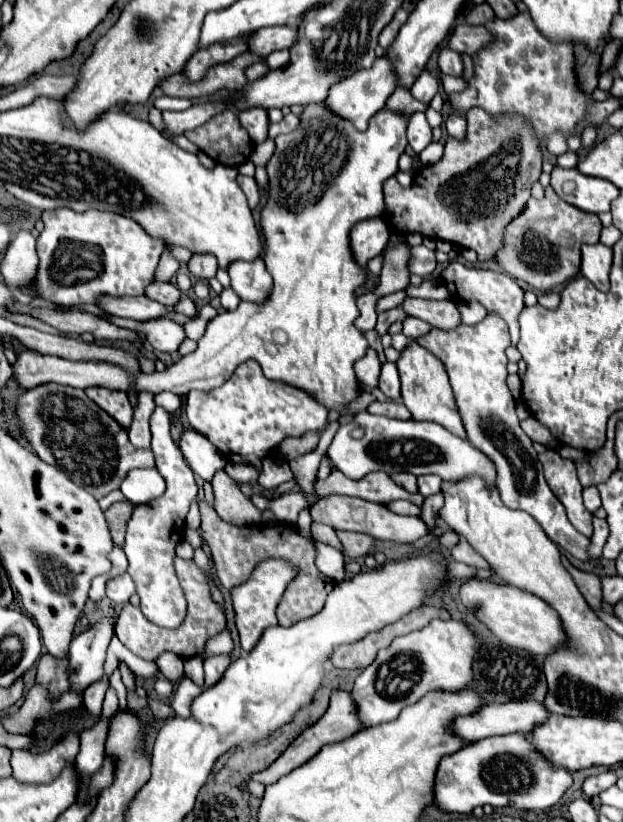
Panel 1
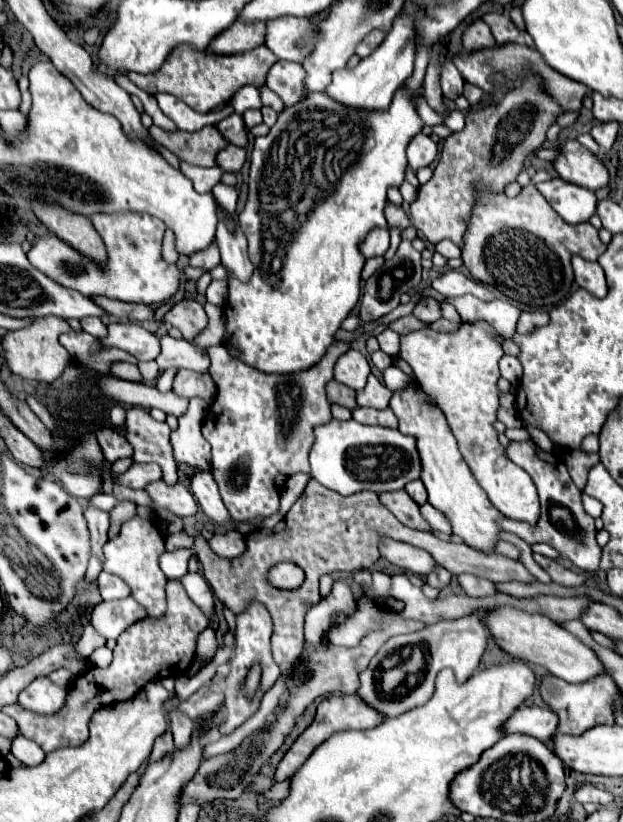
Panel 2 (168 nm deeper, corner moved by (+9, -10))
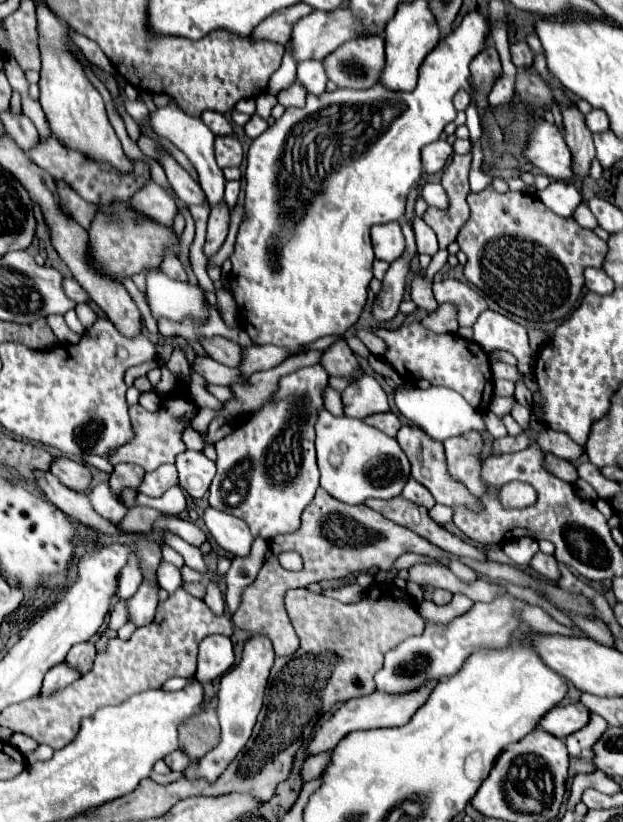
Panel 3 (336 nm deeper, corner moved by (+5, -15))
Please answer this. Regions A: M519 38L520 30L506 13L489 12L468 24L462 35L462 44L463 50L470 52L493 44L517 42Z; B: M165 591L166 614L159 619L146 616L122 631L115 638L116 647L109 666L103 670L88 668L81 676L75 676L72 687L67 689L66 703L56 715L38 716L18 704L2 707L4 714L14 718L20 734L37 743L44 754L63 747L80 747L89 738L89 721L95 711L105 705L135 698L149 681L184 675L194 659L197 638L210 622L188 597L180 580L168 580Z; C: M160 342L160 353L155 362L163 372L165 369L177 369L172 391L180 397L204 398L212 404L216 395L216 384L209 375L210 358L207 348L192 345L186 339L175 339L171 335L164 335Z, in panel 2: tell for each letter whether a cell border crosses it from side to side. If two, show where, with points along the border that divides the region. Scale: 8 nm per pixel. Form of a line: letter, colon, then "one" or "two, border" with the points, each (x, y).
A: two, border (481, 17), (491, 30), (496, 43)
B: one
C: two, border (177, 369), (183, 367), (197, 372), (207, 372)

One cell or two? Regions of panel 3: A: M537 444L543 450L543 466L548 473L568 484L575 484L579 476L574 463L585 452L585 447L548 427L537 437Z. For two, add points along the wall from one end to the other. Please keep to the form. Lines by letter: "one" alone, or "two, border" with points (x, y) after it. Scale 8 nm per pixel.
A: two, border (543, 451), (550, 451), (558, 457), (568, 459), (573, 463)

